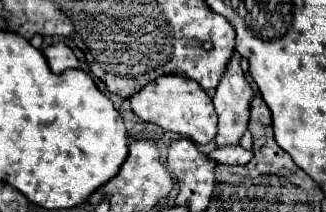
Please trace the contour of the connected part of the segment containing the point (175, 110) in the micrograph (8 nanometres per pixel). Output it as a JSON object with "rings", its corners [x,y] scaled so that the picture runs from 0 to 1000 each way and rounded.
{"rings":[[[503,354],[479,382],[454,392],[442,420],[429,420],[417,448],[399,458],[405,524],[436,561],[491,590],[503,618],[546,627],[571,656],[589,656],[613,684],[632,684],[663,646],[669,618],[669,552],[650,514],[650,467],[632,448],[613,401],[589,373],[564,373],[546,354]]]}

